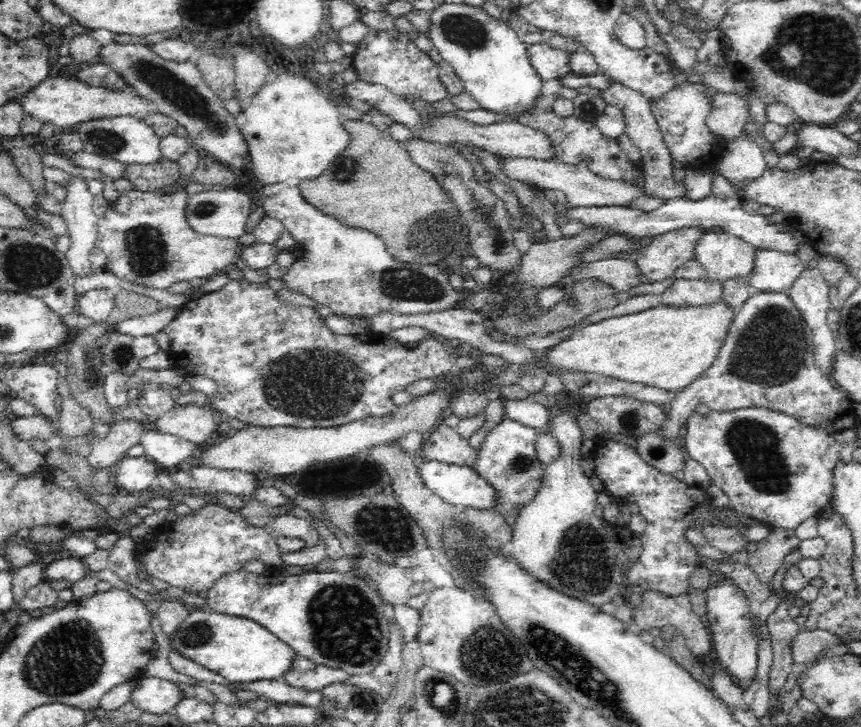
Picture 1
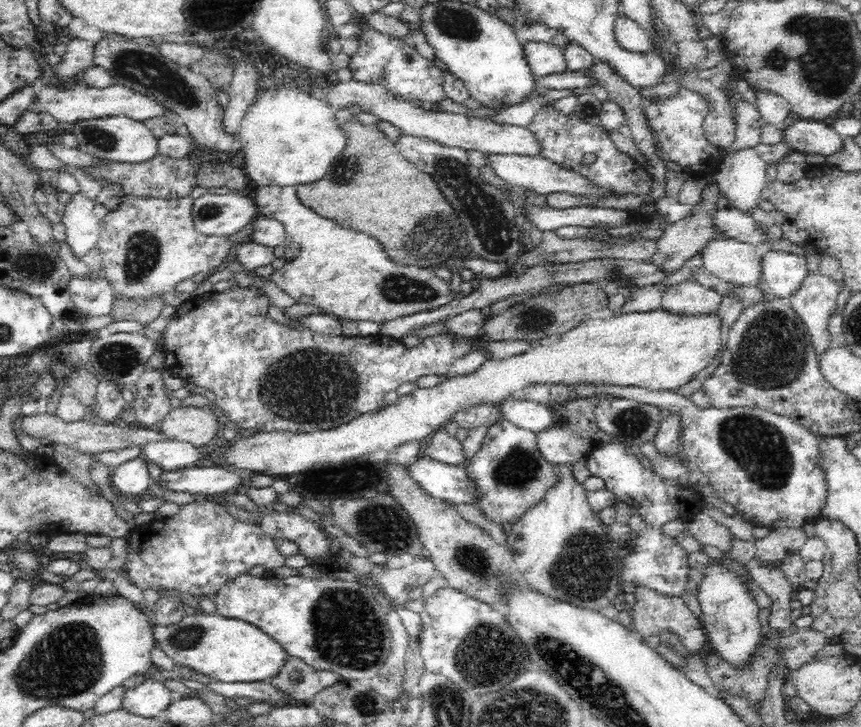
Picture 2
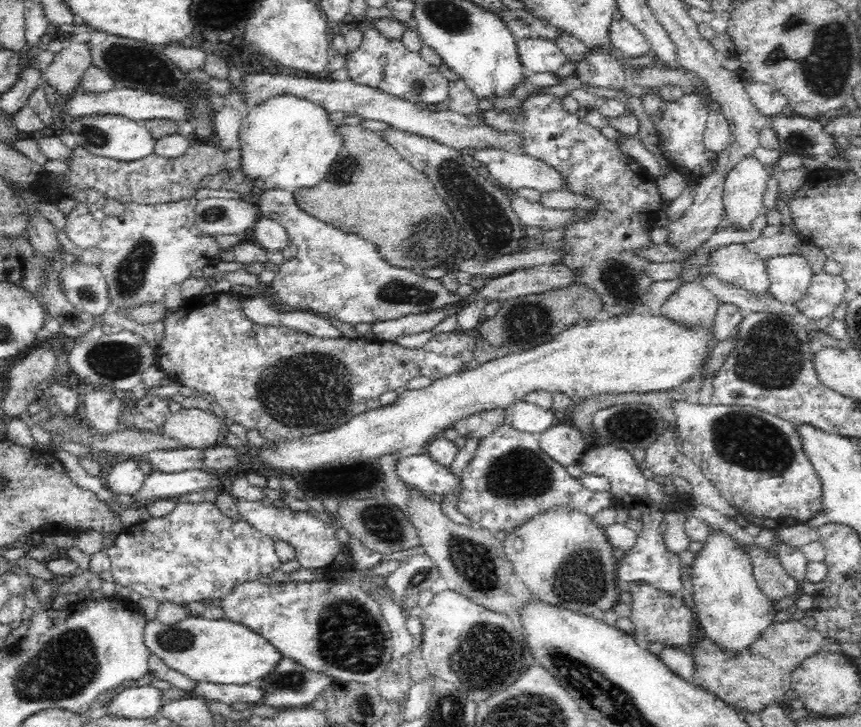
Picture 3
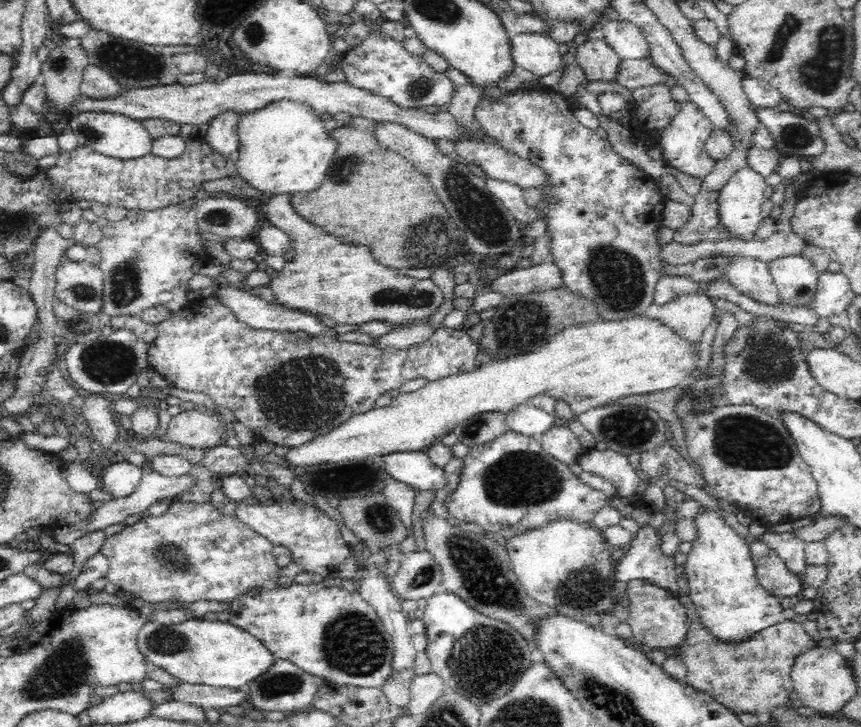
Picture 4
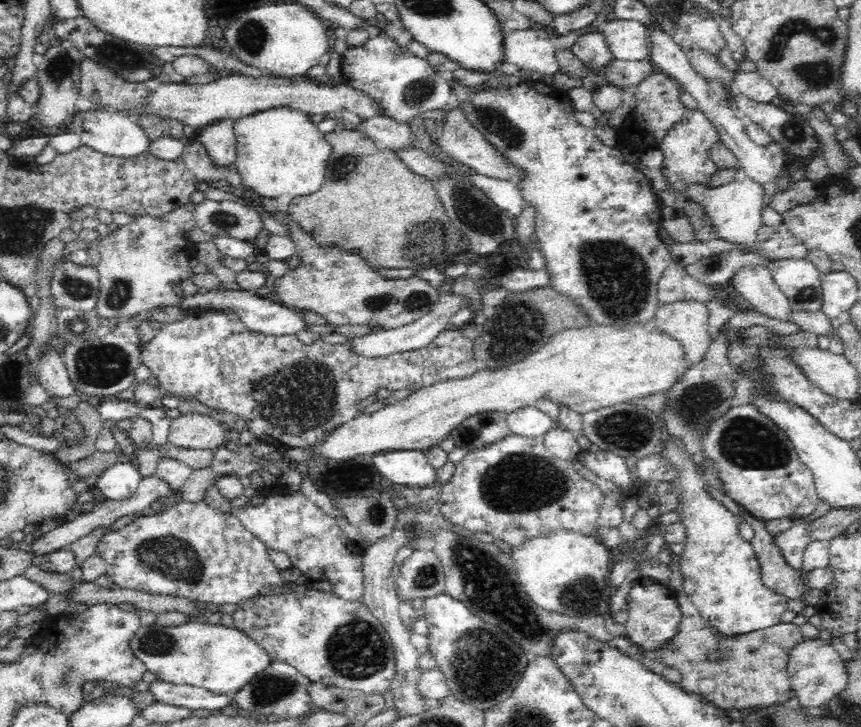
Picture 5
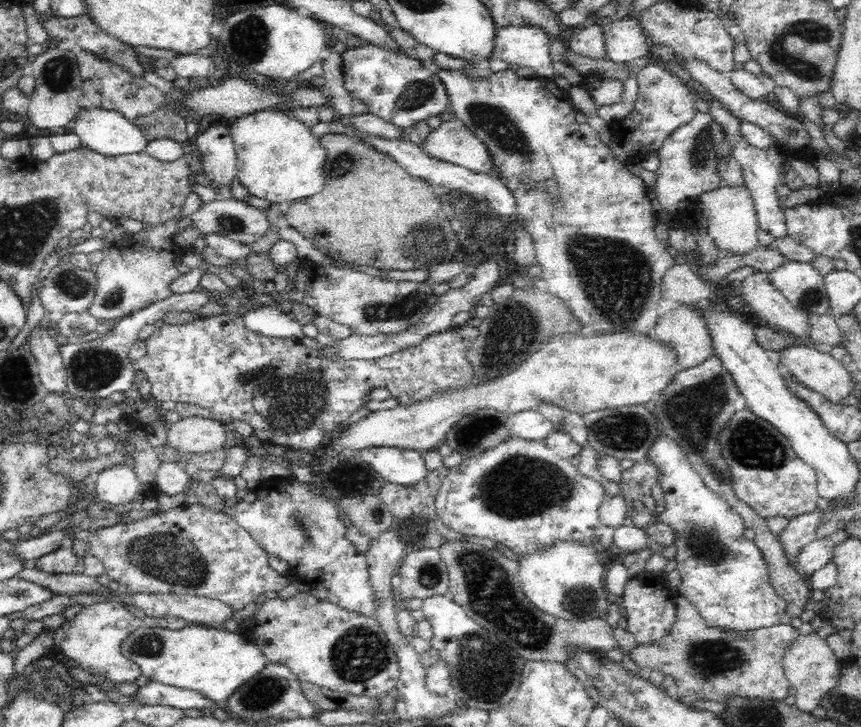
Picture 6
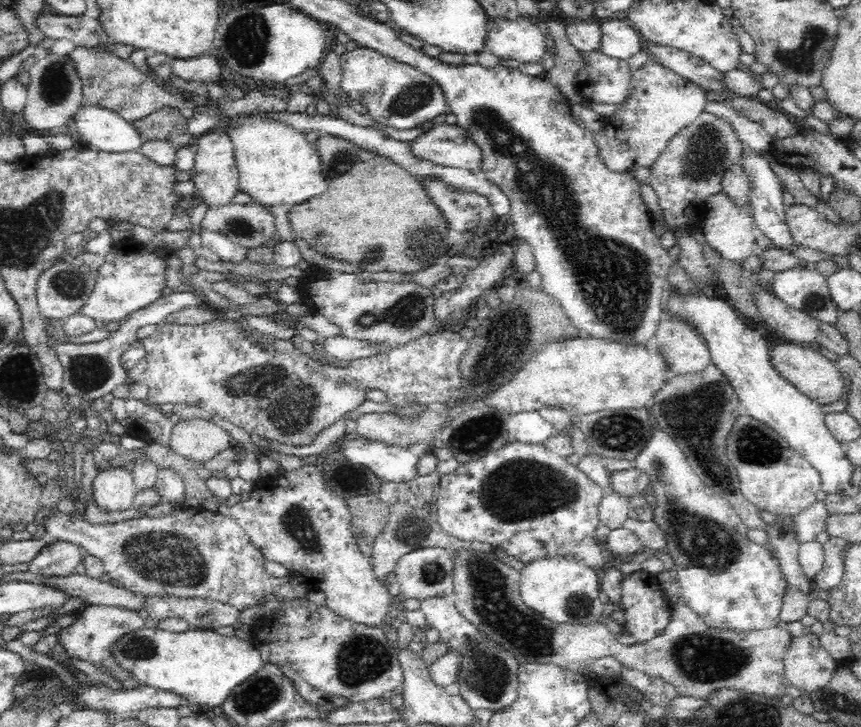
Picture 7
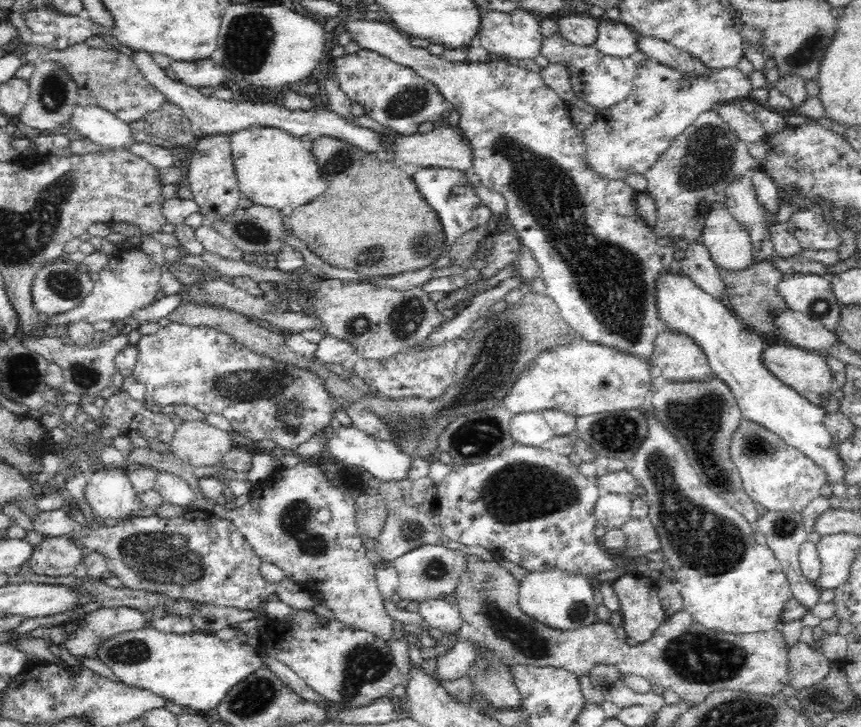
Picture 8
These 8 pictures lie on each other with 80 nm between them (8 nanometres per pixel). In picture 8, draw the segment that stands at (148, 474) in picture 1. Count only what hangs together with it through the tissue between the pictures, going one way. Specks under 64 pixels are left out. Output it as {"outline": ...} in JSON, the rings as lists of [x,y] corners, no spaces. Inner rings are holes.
{"outline":[[[97,465],[94,471],[87,477],[86,498],[88,505],[91,507],[94,516],[99,516],[101,522],[115,523],[128,519],[139,505],[137,501],[137,492],[134,490],[127,469],[105,468]]]}

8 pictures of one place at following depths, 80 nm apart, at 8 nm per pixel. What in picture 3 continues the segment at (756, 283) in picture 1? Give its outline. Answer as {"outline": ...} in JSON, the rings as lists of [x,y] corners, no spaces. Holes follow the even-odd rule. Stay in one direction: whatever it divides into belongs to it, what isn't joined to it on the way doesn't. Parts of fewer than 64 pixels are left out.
{"outline":[[[801,255],[768,257],[765,260],[765,272],[769,278],[769,295],[786,303],[798,300],[805,293],[814,274]]]}

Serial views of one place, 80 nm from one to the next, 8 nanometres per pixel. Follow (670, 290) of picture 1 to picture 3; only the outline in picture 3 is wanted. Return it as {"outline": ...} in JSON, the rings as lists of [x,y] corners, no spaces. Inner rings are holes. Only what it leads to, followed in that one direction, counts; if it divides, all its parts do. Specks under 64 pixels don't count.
{"outline":[[[685,281],[664,301],[659,312],[685,326],[708,326],[713,324],[720,303],[698,281]]]}

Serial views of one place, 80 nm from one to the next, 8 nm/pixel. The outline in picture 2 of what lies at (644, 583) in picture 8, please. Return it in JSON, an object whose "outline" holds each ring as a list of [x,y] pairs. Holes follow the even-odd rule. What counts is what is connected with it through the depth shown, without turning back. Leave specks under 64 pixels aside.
{"outline":[[[638,588],[634,593],[636,604],[631,610],[633,617],[632,626],[642,636],[645,641],[650,636],[656,636],[658,633],[666,630],[670,631],[686,646],[690,652],[702,654],[708,648],[708,635],[704,630],[703,624],[698,616],[692,613],[692,610],[686,606],[686,602],[681,597],[666,597],[651,589]]]}

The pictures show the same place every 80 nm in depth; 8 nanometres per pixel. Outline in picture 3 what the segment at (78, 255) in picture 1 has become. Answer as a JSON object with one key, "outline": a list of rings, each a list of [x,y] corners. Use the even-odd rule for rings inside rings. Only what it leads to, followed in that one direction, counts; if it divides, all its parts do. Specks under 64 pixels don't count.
{"outline":[[[78,202],[66,216],[64,231],[78,250],[97,246],[101,237],[101,223],[94,218],[88,203]]]}

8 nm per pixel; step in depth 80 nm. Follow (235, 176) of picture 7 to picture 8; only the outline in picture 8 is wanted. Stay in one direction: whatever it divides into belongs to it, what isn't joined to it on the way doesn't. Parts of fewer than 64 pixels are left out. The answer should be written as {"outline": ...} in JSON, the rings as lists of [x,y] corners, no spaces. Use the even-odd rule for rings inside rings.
{"outline":[[[214,134],[199,137],[197,144],[188,159],[183,181],[193,193],[193,199],[200,205],[200,214],[205,220],[216,215],[232,212],[238,207],[242,197],[235,173],[231,151],[231,134]]]}

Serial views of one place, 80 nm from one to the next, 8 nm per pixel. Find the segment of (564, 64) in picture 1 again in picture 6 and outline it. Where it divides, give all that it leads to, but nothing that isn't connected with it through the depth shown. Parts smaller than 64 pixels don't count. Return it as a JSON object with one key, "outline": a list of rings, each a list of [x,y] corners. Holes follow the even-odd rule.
{"outline":[[[525,24],[497,28],[495,57],[506,63],[532,68],[539,79],[553,80],[551,42],[552,37],[540,27]]]}

